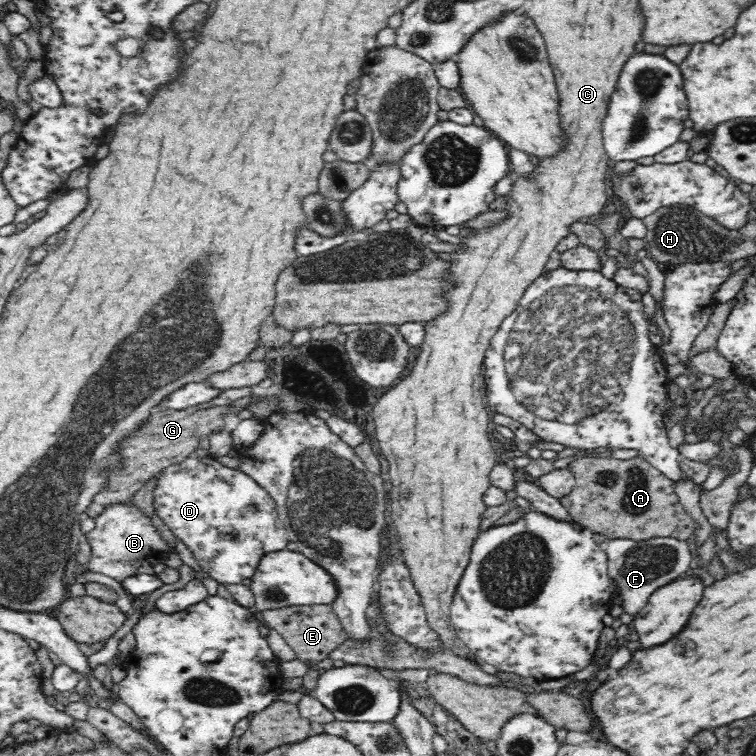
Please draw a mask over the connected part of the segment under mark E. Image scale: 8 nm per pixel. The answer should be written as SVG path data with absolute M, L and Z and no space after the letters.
M295 605L282 609L264 610L262 618L264 618L266 626L270 630L275 630L288 643L288 646L292 648L294 654L296 654L296 658L302 660L306 665L312 663L318 665L320 668L327 666L329 664L330 653L338 650L347 640L342 623L331 605Z

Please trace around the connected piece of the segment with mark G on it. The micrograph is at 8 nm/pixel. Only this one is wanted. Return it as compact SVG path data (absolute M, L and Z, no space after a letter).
M280 393L265 397L258 397L246 406L233 406L233 403L224 406L206 406L202 410L190 409L174 410L159 409L149 418L138 434L132 435L128 442L122 444L120 452L123 456L123 467L109 474L109 485L105 491L98 493L93 498L92 504L86 509L85 516L95 518L106 510L108 505L116 503L128 503L134 493L137 493L150 479L157 476L169 466L182 462L185 458L194 456L194 451L200 448L200 438L224 430L224 416L237 414L240 410L248 408L252 411L252 417L263 421L272 413L279 412L277 405L284 396Z

